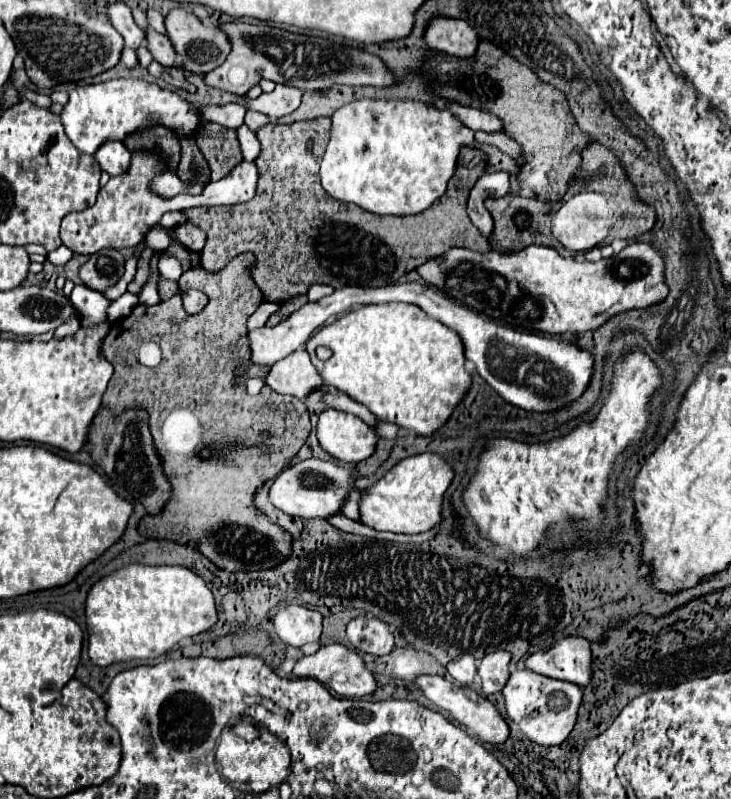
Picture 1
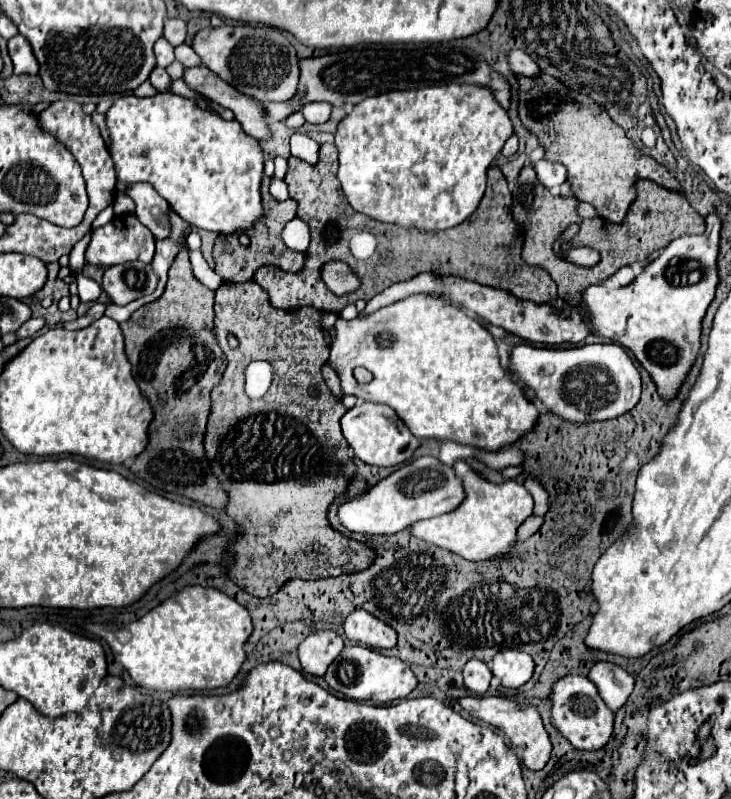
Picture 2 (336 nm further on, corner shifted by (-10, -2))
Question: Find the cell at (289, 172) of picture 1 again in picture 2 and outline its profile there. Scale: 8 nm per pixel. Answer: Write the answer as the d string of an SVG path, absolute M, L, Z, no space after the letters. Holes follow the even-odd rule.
M332 143L320 145L320 157L316 165L292 155L288 157L288 173L284 181L290 189L290 197L298 201L298 217L308 223L312 239L304 253L306 261L302 271L286 273L276 265L264 265L256 271L256 283L268 293L274 307L290 311L312 305L320 311L340 313L348 303L354 303L356 299L368 301L392 283L412 279L420 273L460 275L482 285L506 289L518 299L530 299L536 303L556 299L556 283L550 279L550 275L540 267L526 265L520 257L518 225L510 213L512 195L508 181L498 167L488 169L488 187L484 199L480 201L480 213L474 213L464 223L440 233L404 231L404 227L386 225L356 213L340 189L336 171L338 151ZM330 259L340 259L350 265L360 279L360 287L356 291L338 297L324 285L320 269Z

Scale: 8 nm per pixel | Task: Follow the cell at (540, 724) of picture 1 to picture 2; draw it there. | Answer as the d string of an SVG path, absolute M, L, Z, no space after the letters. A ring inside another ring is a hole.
M566 675L552 685L550 701L552 701L550 721L552 721L554 729L562 737L566 737L576 749L594 751L594 749L604 747L604 743L608 743L608 739L612 735L614 713L600 699L592 681L588 681L586 677L580 677L580 675Z

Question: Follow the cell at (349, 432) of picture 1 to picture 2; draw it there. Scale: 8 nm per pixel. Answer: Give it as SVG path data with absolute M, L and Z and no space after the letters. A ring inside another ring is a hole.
M358 401L352 409L344 413L340 419L342 435L348 441L354 457L362 463L376 465L376 467L392 467L404 463L412 457L414 449L418 447L418 439L408 431L408 427L398 419L398 415L388 405Z

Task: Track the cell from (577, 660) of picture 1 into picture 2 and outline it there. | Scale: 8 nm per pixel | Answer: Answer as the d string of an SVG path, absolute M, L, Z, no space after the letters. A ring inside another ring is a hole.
M612 661L594 663L588 679L596 685L600 697L604 699L604 703L608 703L608 709L612 711L620 709L626 703L634 687L634 677Z

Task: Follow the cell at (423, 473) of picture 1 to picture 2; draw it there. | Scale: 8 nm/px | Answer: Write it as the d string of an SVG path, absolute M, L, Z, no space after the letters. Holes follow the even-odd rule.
M462 459L456 461L456 477L462 479L466 495L460 507L438 517L416 521L410 527L410 533L436 547L448 549L464 559L480 561L480 559L506 557L516 543L516 529L528 515L532 515L534 503L530 493L524 489L524 485L512 479L504 483L492 483L480 477L476 471L472 471Z

